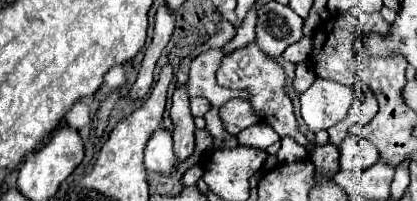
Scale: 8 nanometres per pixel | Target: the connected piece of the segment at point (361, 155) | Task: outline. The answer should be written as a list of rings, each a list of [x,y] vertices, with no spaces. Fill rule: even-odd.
[[[349,134],[343,144],[339,146],[339,166],[343,172],[353,170],[365,170],[379,162],[379,152],[369,144],[369,140],[363,140],[355,134]]]

